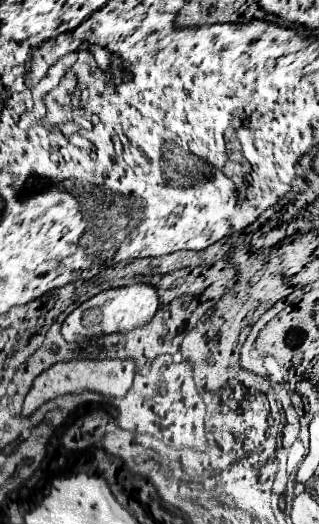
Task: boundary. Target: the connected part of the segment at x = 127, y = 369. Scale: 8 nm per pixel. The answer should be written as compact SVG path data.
M68 361L68 363L56 363L50 369L46 369L40 377L36 377L30 393L24 399L22 417L30 417L40 405L44 405L50 399L56 399L66 393L82 393L82 391L94 391L108 397L124 397L128 389L132 387L134 379L134 361Z

